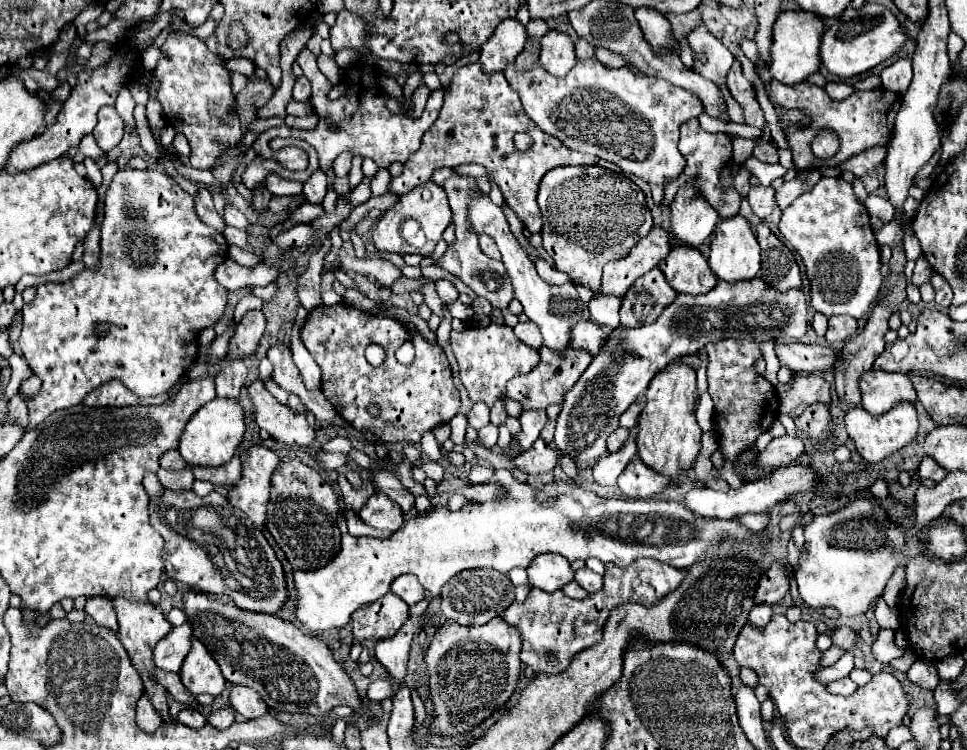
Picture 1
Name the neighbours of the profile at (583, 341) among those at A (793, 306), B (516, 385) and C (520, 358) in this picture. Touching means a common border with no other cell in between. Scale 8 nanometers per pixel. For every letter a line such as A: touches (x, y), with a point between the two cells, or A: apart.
A: touches (603, 344)
B: touches (581, 348)
C: apart

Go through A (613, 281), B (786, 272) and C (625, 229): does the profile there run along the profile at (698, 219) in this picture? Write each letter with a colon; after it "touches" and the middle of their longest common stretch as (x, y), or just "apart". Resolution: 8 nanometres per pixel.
A: touches (670, 237)
B: apart
C: apart

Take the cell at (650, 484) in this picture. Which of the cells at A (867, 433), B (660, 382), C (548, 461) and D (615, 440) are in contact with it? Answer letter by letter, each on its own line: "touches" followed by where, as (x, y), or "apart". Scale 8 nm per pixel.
A: apart
B: touches (653, 470)
C: apart
D: apart

